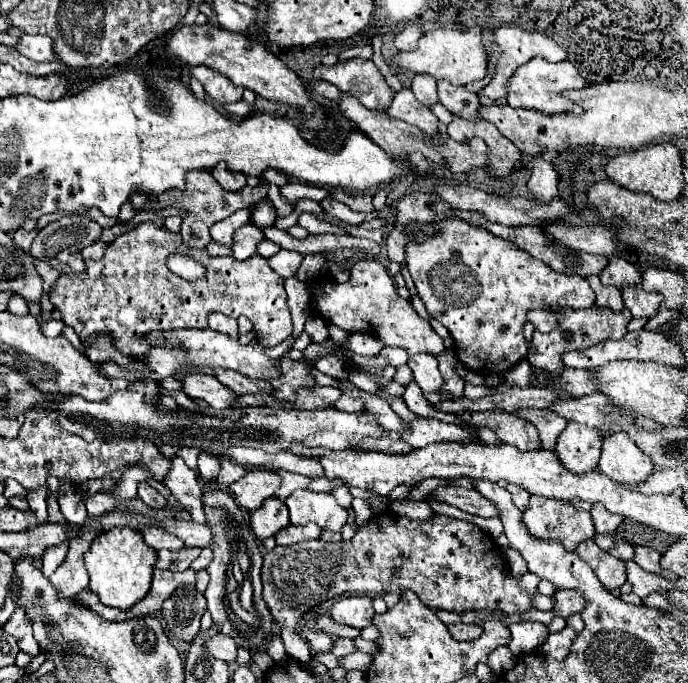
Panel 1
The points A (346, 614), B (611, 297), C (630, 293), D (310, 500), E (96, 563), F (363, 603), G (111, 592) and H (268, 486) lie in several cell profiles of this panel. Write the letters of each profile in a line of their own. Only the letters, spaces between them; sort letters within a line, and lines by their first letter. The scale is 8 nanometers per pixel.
A F
B
C
D
E G
H

